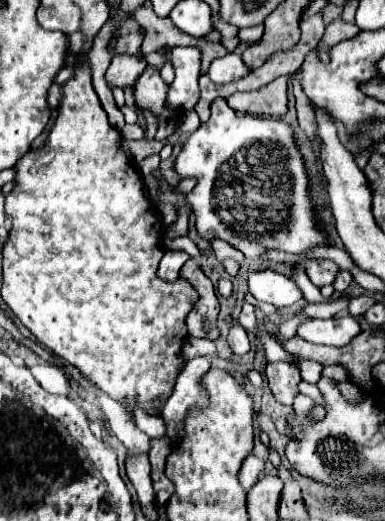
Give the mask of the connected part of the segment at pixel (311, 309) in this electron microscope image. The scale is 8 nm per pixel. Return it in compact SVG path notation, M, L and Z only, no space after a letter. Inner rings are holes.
M346 296L332 303L308 304L303 312L310 318L328 319L341 311L347 310L350 300L351 297Z

